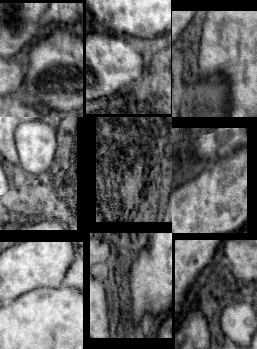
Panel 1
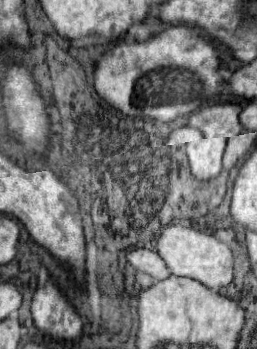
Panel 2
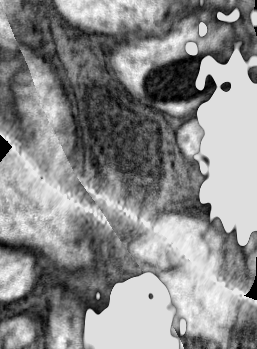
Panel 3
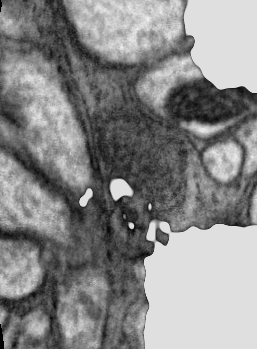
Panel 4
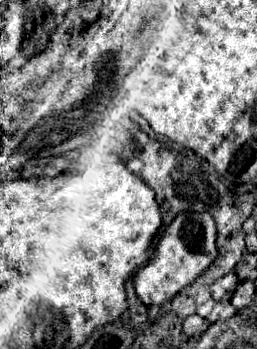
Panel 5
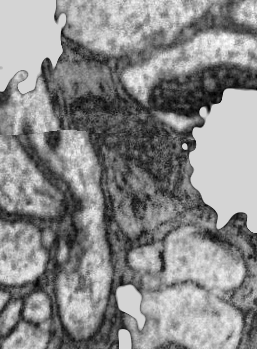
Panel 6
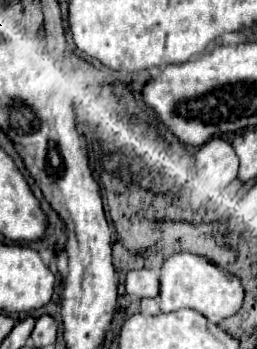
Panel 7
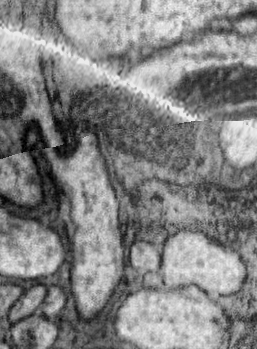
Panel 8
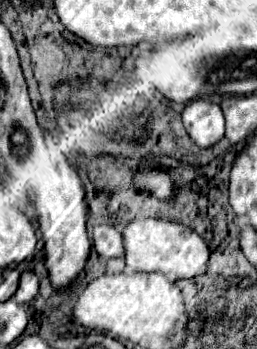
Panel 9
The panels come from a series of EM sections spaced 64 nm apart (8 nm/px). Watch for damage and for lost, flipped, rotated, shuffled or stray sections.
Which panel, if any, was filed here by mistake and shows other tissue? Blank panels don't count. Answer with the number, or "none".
5

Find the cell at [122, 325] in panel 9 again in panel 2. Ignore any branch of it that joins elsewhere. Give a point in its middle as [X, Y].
[177, 317]

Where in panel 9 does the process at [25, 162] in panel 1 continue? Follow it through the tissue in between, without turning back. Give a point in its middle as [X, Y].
[204, 122]

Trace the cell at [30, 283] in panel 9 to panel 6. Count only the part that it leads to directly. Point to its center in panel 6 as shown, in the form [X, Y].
[37, 308]

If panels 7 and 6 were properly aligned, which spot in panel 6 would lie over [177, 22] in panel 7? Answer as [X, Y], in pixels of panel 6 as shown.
[164, 7]

